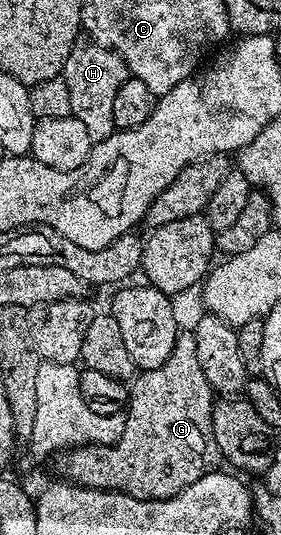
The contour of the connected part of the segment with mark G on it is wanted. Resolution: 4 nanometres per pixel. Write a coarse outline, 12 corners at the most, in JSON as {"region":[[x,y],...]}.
{"region":[[194,333],[139,371],[112,446],[63,477],[141,500],[178,496],[220,453]]}

